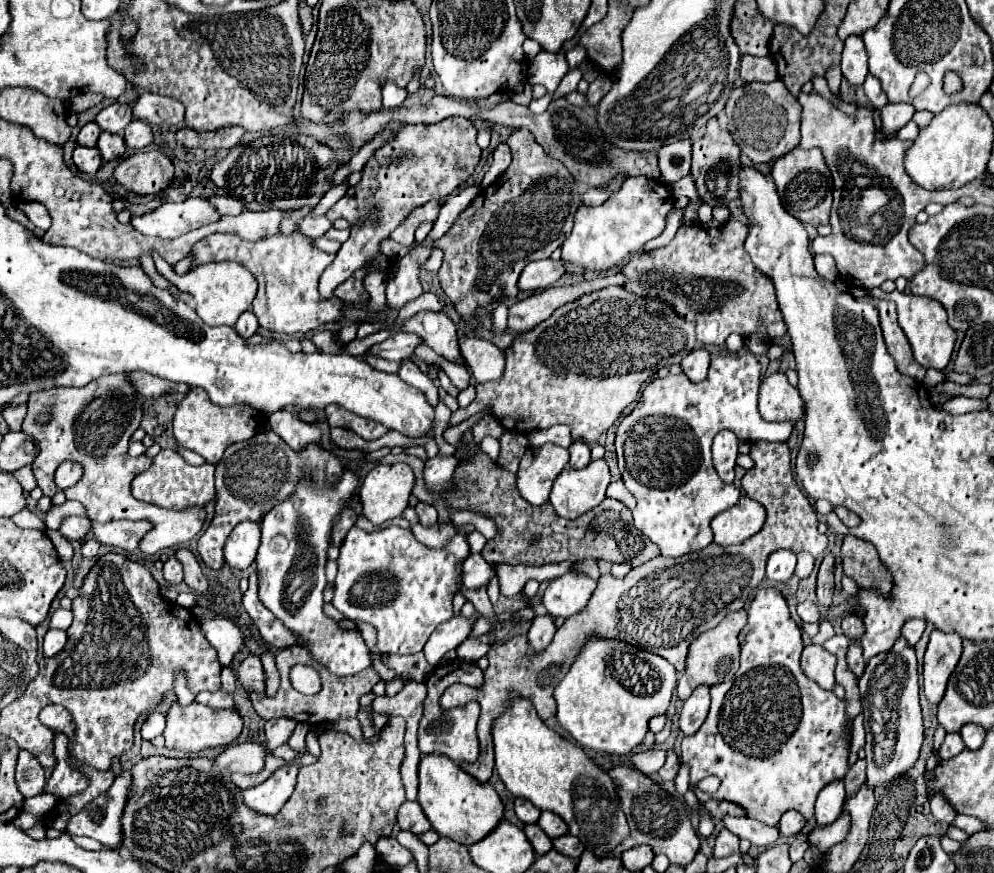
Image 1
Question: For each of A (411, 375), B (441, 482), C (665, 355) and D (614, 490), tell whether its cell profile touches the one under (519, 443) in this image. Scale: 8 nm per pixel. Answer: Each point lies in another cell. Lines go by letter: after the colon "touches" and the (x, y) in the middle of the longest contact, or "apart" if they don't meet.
A: apart
B: apart
C: touches (516, 434)
D: apart

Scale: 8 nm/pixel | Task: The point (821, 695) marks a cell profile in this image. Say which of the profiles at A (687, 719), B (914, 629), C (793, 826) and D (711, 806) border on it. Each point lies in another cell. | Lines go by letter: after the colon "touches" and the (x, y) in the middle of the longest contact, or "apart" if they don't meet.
A: touches (705, 717)
B: apart
C: touches (792, 809)
D: touches (731, 801)

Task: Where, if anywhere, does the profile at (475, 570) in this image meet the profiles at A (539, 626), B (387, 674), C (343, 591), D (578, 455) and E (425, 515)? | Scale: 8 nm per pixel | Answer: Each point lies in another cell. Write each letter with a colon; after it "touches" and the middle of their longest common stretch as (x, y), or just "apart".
A: apart
B: apart
C: touches (461, 569)
D: apart
E: apart

